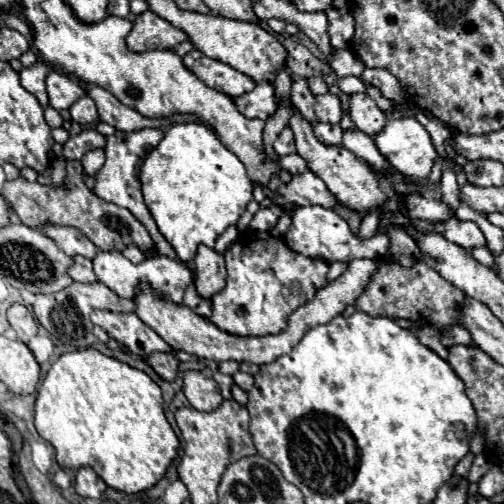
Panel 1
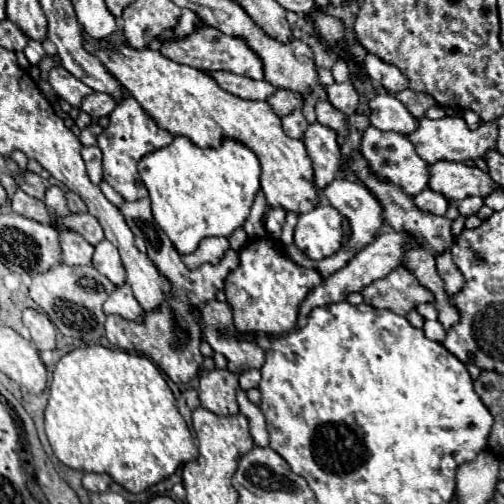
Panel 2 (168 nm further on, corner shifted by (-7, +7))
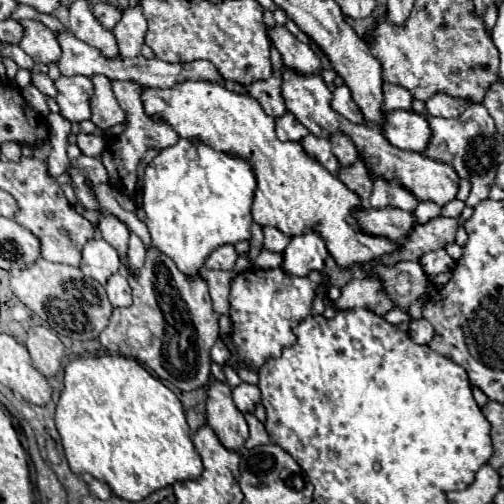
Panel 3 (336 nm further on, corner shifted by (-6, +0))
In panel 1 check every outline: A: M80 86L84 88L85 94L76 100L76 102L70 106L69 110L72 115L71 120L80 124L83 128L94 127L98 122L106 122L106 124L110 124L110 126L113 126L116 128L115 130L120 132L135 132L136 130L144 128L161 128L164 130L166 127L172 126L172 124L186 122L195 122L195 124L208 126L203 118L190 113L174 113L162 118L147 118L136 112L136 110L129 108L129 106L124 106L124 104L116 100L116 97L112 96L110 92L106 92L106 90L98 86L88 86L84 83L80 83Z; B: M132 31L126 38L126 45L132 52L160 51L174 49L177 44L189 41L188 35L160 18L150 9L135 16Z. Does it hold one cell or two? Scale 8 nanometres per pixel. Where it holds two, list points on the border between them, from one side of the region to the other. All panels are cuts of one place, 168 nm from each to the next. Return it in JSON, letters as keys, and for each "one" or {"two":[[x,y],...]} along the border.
{"A":{"two":[[85,94],[87,93],[94,102],[101,121]]},"B":"one"}

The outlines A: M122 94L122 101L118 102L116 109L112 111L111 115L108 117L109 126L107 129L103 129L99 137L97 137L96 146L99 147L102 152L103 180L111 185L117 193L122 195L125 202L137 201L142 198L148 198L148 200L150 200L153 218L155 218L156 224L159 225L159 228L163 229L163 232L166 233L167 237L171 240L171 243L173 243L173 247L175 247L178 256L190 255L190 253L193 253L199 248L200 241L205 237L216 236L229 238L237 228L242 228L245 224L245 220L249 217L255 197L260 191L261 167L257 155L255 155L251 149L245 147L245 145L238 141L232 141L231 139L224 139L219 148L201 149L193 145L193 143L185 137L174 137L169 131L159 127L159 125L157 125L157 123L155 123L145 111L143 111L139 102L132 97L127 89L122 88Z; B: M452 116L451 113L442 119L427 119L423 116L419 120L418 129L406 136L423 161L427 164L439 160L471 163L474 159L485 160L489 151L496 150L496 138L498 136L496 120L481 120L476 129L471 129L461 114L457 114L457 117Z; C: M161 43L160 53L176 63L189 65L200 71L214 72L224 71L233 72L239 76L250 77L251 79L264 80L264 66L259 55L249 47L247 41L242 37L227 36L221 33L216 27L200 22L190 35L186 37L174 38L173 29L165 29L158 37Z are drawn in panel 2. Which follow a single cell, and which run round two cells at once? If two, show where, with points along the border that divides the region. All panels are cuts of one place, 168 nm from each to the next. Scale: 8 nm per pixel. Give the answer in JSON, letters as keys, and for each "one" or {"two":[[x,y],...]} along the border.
{"A":{"two":[[174,137],[165,146],[148,152],[137,164],[137,172],[147,191],[148,197]]},"B":"one","C":"one"}

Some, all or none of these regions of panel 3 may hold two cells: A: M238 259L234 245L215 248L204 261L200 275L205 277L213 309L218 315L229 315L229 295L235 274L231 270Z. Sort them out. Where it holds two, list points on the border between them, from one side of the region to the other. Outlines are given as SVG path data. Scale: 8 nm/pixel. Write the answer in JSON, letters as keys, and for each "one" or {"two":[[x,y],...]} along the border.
{"A":{"two":[[202,270],[224,269],[230,271]]}}

